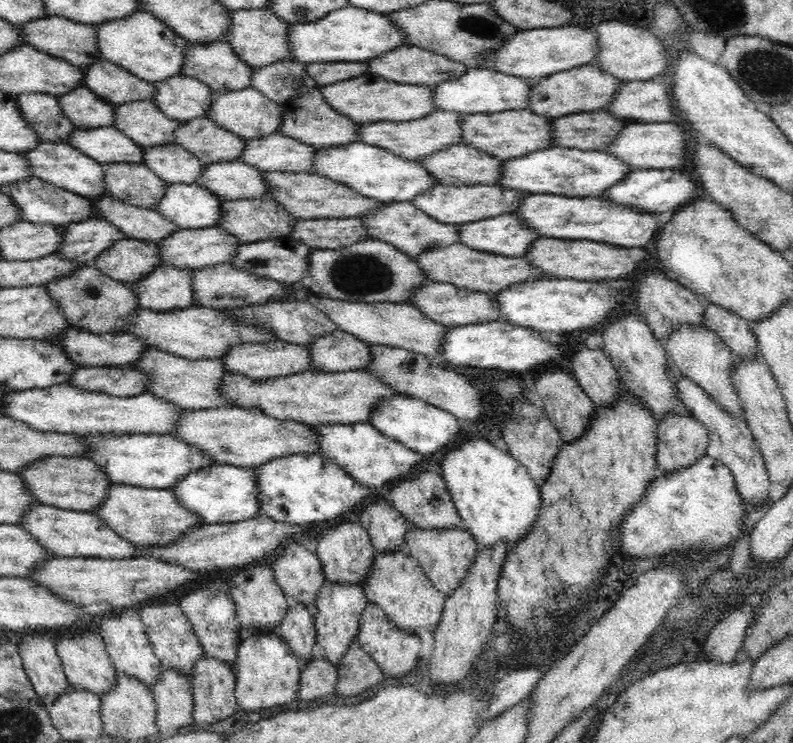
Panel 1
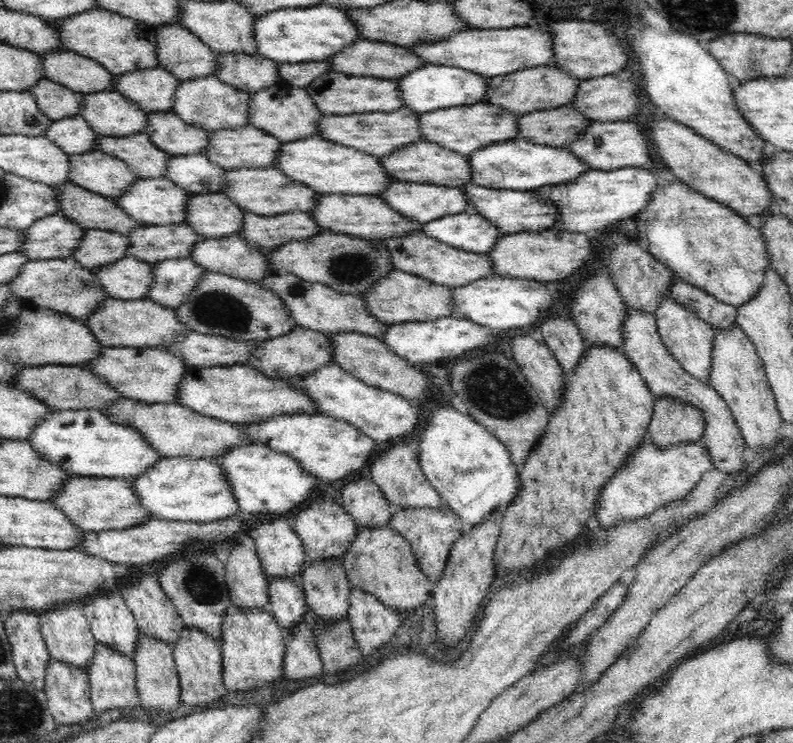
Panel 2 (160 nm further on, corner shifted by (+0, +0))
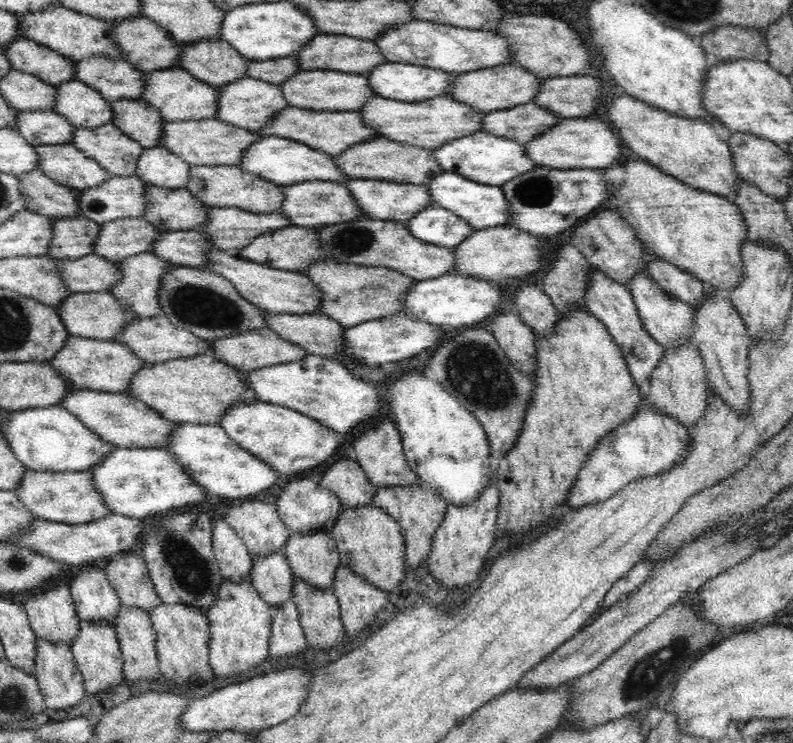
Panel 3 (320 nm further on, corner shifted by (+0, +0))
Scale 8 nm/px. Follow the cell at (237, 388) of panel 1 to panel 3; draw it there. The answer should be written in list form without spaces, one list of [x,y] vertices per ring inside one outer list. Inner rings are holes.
[[[213,352],[186,359],[166,360],[164,363],[146,364],[132,378],[126,394],[140,400],[160,416],[176,424],[219,425],[221,416],[234,404],[258,400],[250,385],[242,381],[240,370],[216,359]]]

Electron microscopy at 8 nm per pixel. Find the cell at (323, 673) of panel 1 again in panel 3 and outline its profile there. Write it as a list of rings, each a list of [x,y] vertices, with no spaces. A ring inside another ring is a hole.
[[[293,599],[285,600],[276,607],[272,606],[272,613],[272,636],[269,645],[271,656],[294,656],[309,647]]]

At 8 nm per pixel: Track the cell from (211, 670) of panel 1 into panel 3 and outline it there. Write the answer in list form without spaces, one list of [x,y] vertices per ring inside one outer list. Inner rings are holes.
[[[160,603],[150,612],[154,630],[156,631],[156,650],[159,667],[170,684],[203,684],[210,682],[215,672],[209,663],[210,633],[208,617],[198,607],[184,603]]]

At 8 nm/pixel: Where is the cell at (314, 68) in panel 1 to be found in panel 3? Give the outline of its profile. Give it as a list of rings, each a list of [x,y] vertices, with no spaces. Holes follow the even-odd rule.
[[[293,56],[270,60],[248,61],[246,77],[278,85],[303,69]]]

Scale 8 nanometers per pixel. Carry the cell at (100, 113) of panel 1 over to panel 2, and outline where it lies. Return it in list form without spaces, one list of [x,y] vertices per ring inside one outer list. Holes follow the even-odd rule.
[[[44,77],[26,90],[36,99],[36,104],[48,118],[60,120],[79,114],[83,93],[74,92]]]

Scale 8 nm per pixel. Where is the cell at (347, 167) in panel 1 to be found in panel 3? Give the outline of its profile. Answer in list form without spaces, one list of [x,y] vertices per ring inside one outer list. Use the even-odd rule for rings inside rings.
[[[264,136],[254,141],[244,151],[244,158],[238,167],[244,172],[255,174],[278,185],[294,185],[303,180],[328,180],[342,183],[345,186],[348,181],[352,180],[340,171],[340,165],[335,163],[335,156],[330,156],[326,152],[318,152],[307,144],[280,136]]]

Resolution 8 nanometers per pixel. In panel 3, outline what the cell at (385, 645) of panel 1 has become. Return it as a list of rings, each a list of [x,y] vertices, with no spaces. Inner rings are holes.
[[[339,563],[333,580],[334,594],[339,602],[341,619],[351,638],[367,630],[376,618],[376,613],[387,606],[388,595],[363,579],[348,565]]]

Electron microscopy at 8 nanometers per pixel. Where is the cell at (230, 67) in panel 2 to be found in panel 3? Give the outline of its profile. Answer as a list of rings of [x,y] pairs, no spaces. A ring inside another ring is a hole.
[[[202,39],[183,43],[179,67],[196,80],[203,80],[214,87],[246,77],[246,58],[225,40]]]

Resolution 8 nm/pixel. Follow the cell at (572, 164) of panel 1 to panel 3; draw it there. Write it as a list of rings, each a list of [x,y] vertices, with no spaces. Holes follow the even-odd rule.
[[[484,131],[473,132],[471,135],[451,140],[444,143],[441,147],[430,151],[444,171],[454,172],[463,178],[495,187],[501,187],[516,178],[516,176],[522,176],[528,173],[528,170],[542,166],[542,164],[535,164],[527,156],[523,144],[514,140],[506,140],[504,137],[494,136]]]

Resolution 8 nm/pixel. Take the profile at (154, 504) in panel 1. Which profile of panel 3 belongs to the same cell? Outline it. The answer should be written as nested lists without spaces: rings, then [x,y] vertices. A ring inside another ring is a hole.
[[[28,469],[14,495],[22,501],[22,505],[37,518],[66,524],[84,524],[93,520],[103,519],[111,512],[100,493],[95,489],[92,473],[88,471],[34,471]]]

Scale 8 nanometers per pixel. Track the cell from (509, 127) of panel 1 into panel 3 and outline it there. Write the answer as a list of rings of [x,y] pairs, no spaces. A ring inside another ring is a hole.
[[[372,95],[358,111],[363,123],[379,136],[430,150],[437,149],[451,140],[471,135],[473,132],[483,131],[481,120],[487,113],[444,95],[416,103]]]

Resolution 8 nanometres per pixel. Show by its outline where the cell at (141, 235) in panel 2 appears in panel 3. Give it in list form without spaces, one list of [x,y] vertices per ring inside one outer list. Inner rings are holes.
[[[142,217],[109,220],[101,224],[93,252],[114,261],[150,252],[159,232],[156,225]]]

